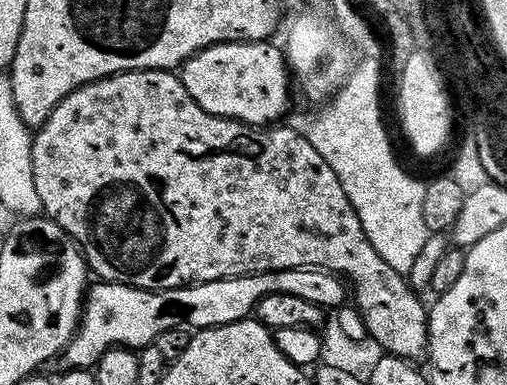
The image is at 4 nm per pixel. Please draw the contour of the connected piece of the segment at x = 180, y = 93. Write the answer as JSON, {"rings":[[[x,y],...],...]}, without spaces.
{"rings":[[[136,68],[132,72],[115,72],[113,76],[104,76],[100,80],[91,80],[89,84],[84,84],[80,88],[75,88],[70,94],[66,94],[66,98],[62,98],[62,102],[58,102],[58,106],[54,106],[54,110],[48,115],[46,122],[35,129],[32,137],[34,190],[38,190],[38,198],[40,199],[43,215],[47,219],[53,220],[80,247],[81,252],[84,254],[84,261],[86,261],[89,269],[95,275],[96,272],[100,275],[97,277],[101,281],[114,284],[128,284],[131,288],[159,290],[161,288],[184,288],[187,284],[205,284],[211,280],[221,280],[222,278],[230,278],[231,276],[246,276],[249,272],[273,272],[274,270],[286,270],[287,268],[325,268],[327,272],[339,274],[350,285],[351,295],[352,292],[356,295],[355,311],[363,318],[364,325],[368,328],[368,336],[371,339],[376,339],[378,347],[384,348],[380,350],[383,350],[390,356],[401,356],[403,360],[419,361],[419,356],[423,357],[428,351],[429,309],[426,307],[426,304],[423,304],[416,297],[419,296],[417,289],[408,283],[405,273],[394,270],[394,266],[389,266],[384,260],[381,249],[377,247],[373,240],[366,238],[366,230],[362,230],[362,222],[358,222],[358,214],[354,210],[354,206],[350,206],[350,198],[346,198],[346,190],[342,190],[342,182],[338,182],[338,174],[334,174],[334,170],[330,170],[330,162],[326,162],[326,158],[322,158],[322,154],[318,154],[318,150],[314,150],[314,146],[309,142],[307,135],[303,131],[295,132],[292,128],[280,127],[243,124],[240,120],[227,120],[225,116],[215,116],[206,110],[202,110],[202,106],[198,106],[194,102],[194,98],[190,98],[190,90],[186,90],[186,86],[180,81],[180,77],[175,71],[163,68]]]}

